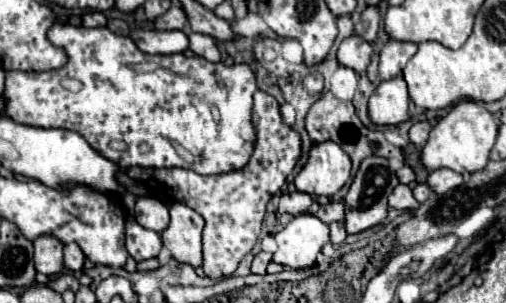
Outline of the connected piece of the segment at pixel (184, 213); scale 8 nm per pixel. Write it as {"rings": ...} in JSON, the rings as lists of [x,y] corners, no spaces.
{"rings":[[[183,203],[171,205],[171,223],[161,233],[163,245],[179,263],[199,267],[203,263],[201,253],[203,217]]]}

